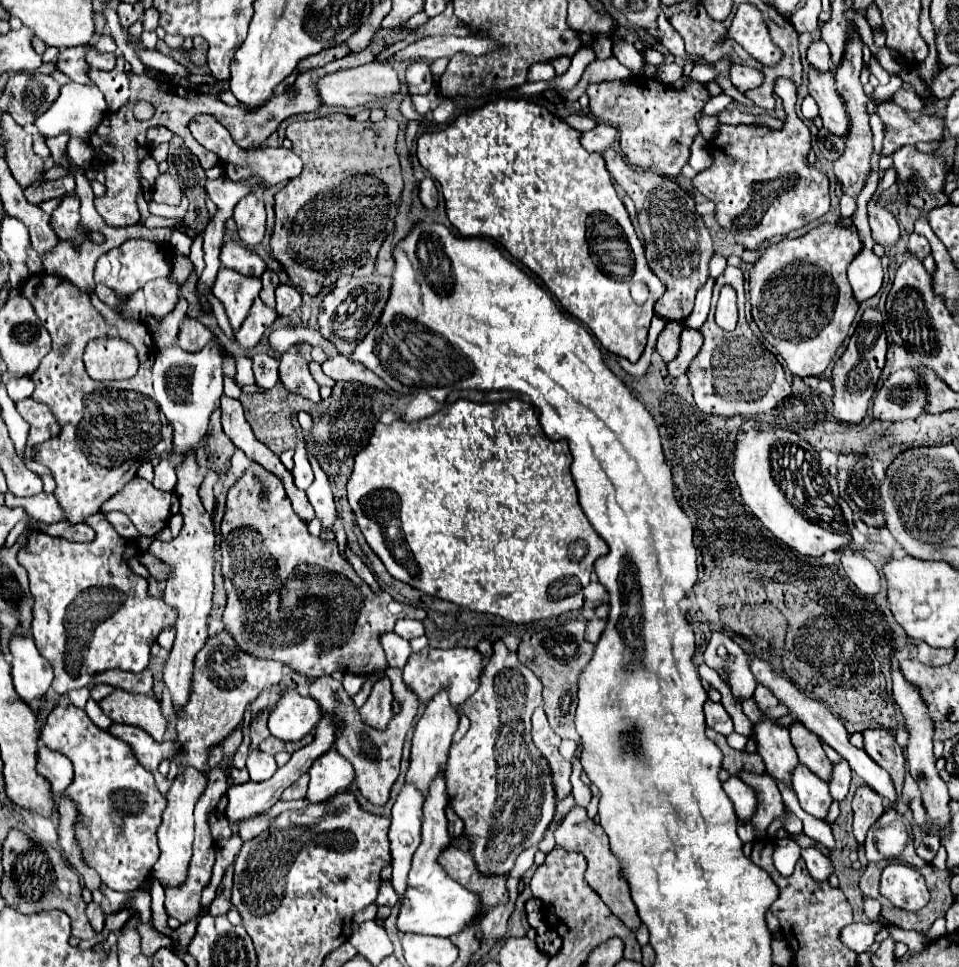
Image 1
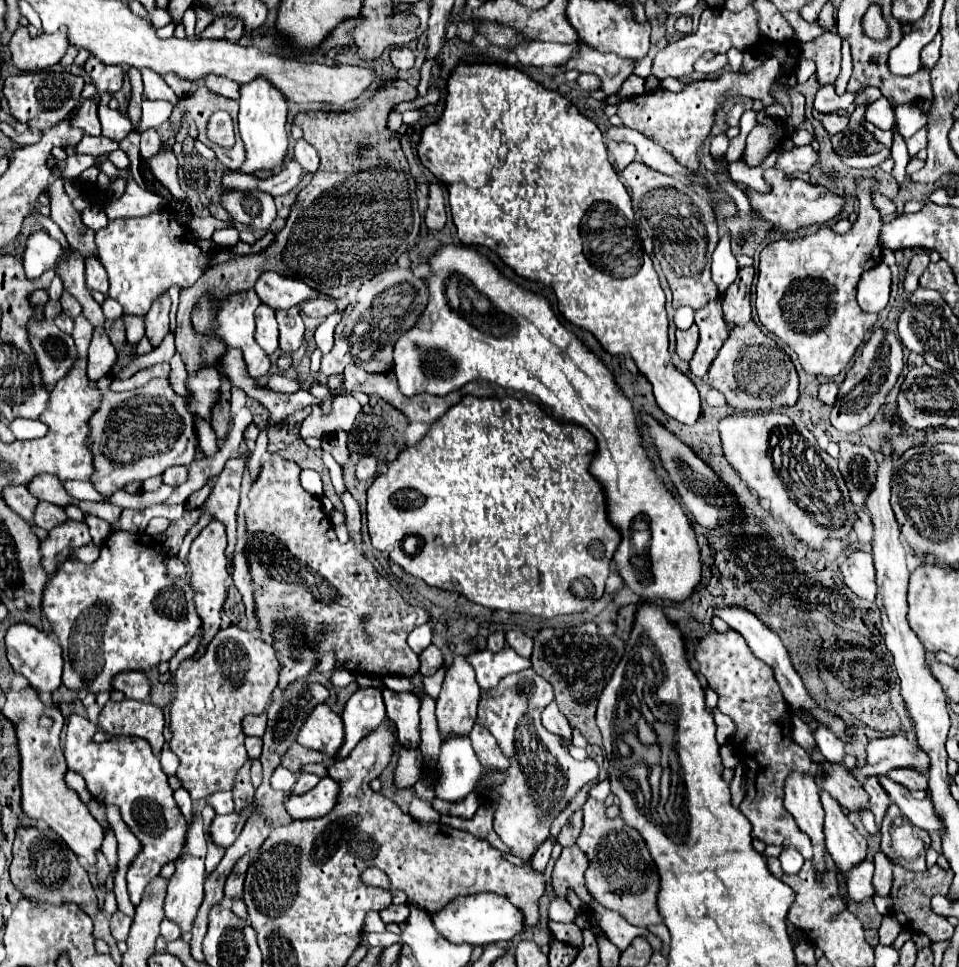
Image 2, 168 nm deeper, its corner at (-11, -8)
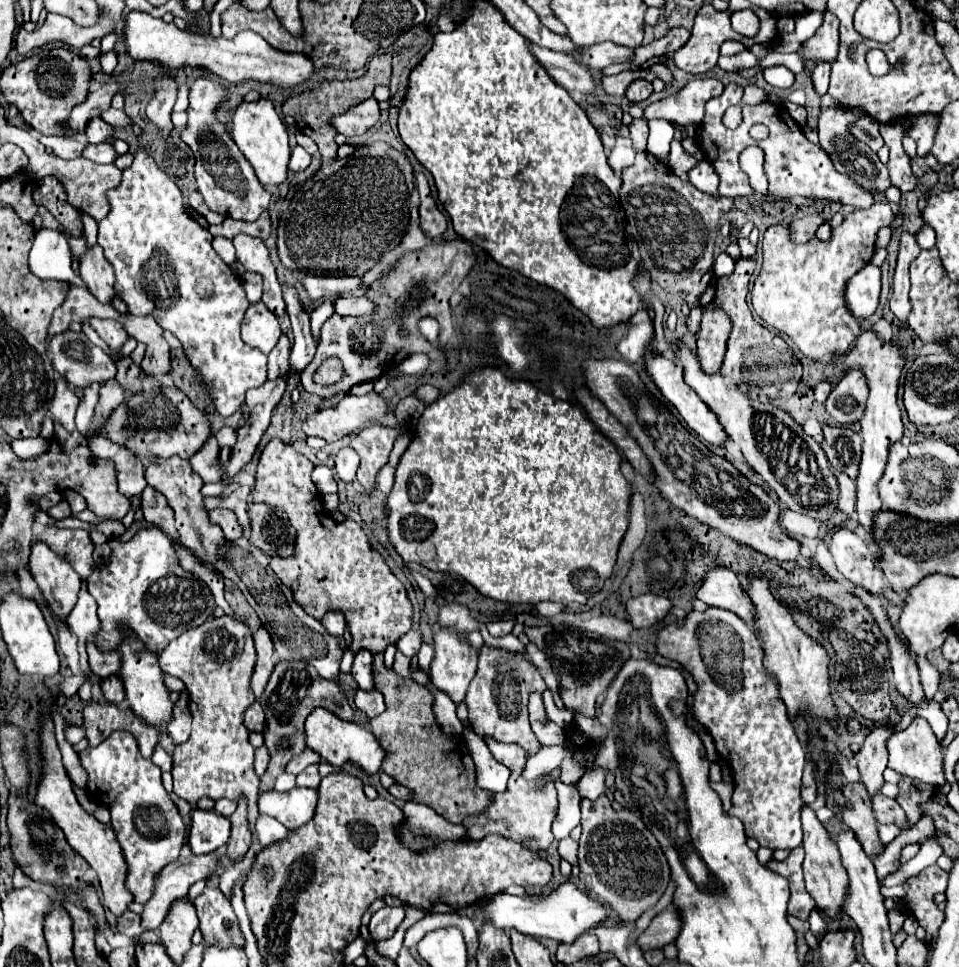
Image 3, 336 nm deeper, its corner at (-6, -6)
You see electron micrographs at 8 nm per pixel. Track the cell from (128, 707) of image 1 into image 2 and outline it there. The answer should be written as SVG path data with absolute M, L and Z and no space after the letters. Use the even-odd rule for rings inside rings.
M125 699L121 703L107 701L97 727L105 735L137 735L151 743L155 755L159 755L163 739L163 711L151 703Z

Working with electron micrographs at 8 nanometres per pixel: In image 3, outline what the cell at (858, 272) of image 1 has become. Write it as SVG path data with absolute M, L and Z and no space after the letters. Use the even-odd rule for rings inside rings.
M868 263L846 285L846 303L856 317L870 317L878 307L880 267Z

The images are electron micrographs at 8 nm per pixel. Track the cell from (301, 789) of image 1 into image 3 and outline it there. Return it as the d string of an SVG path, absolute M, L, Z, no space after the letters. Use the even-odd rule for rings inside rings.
M310 765L306 771L302 771L296 777L296 787L310 787L310 789L318 789L320 783L320 775L318 775L318 765Z

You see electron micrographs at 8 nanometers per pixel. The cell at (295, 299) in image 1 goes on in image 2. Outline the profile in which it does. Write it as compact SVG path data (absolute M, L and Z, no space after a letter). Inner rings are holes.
M317 297L317 299L309 299L309 301L303 301L303 313L307 313L309 317L327 317L331 313L337 311L337 305L331 297Z

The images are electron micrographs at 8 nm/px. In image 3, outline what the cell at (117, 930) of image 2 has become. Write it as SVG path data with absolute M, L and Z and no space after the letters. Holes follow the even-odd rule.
M126 911L124 915L118 917L116 931L118 931L118 933L124 933L124 935L128 935L128 937L136 937L138 933L144 931L144 929L140 927L140 915L136 915L136 913L132 913L132 911Z

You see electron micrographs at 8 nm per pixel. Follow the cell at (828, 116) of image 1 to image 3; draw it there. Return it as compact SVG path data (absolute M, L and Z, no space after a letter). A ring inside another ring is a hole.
M824 13L822 27L802 43L800 53L806 61L834 63L838 57L838 19L832 13Z

